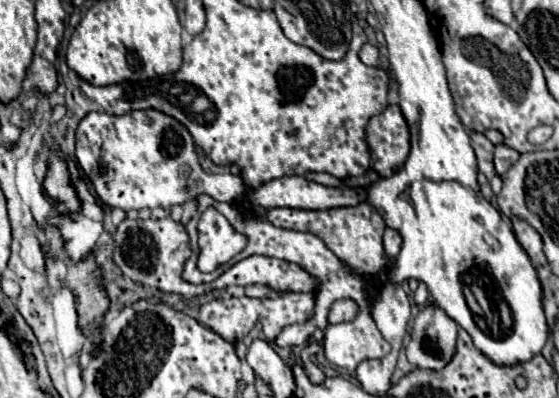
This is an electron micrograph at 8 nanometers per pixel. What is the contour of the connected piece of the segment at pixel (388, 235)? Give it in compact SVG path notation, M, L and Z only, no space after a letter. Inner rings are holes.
M388 228L384 232L384 248L386 248L386 252L390 252L390 254L396 256L400 252L400 246L402 246L402 236L398 236L398 232L394 232L392 228Z

